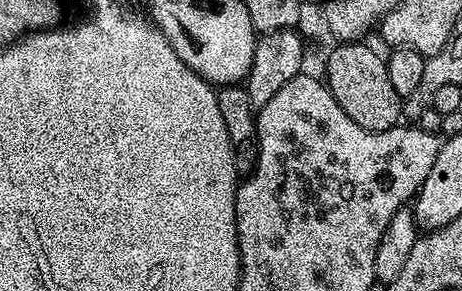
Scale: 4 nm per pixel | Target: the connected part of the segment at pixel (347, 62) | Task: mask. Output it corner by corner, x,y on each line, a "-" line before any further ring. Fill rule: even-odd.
338,43
326,57
324,84
330,94
344,107
344,115
352,123
360,123
364,131
388,131
399,124
404,113
403,98
396,95
388,76
386,57
369,49
366,43

